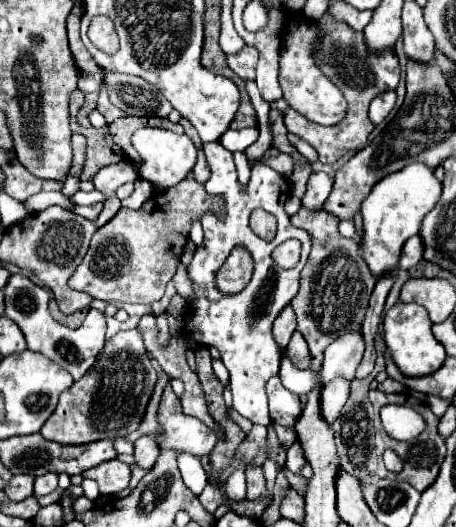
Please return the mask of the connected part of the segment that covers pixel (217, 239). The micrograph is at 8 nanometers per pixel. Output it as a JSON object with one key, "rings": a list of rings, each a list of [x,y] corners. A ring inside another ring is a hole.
{"rings":[[[216,142],[204,144],[204,152],[208,158],[208,166],[212,170],[212,176],[204,184],[206,192],[218,192],[226,198],[226,218],[218,220],[210,214],[204,214],[202,228],[204,228],[204,242],[196,248],[194,258],[188,266],[188,274],[194,282],[196,300],[190,303],[185,316],[186,332],[202,346],[214,346],[218,348],[222,362],[229,371],[229,384],[233,400],[233,408],[248,418],[254,424],[270,426],[270,414],[268,414],[268,398],[266,398],[266,382],[278,374],[282,352],[278,344],[272,338],[272,322],[280,314],[280,310],[296,296],[298,292],[298,280],[300,270],[308,260],[310,248],[312,248],[312,236],[304,232],[304,228],[296,228],[288,214],[284,212],[284,202],[290,196],[290,186],[284,176],[280,176],[276,170],[272,170],[266,164],[254,164],[252,176],[246,186],[238,182],[236,166],[232,160],[232,154]],[[254,208],[262,208],[266,212],[274,212],[278,220],[278,232],[274,240],[266,242],[260,236],[256,236],[250,230],[248,218]],[[288,238],[302,240],[302,258],[292,270],[278,268],[270,254],[272,250],[282,244]],[[234,244],[244,244],[250,254],[254,256],[254,274],[250,284],[240,294],[222,294],[216,286],[216,272],[226,262],[230,250]],[[196,330],[200,332],[200,338],[196,338]]]}

